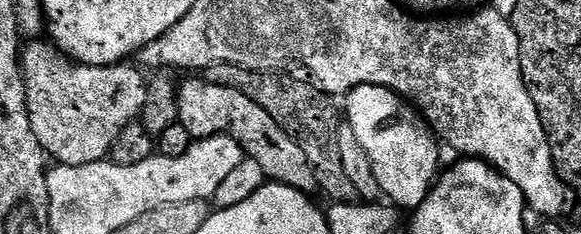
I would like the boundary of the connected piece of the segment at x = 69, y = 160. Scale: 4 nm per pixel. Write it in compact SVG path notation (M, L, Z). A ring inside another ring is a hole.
M47 39L36 40L33 44L25 43L22 48L22 67L24 70L24 85L26 86L26 106L30 114L30 126L34 130L34 134L38 137L38 142L44 147L45 153L49 157L53 156L56 164L65 164L66 166L86 166L93 164L99 160L105 159L111 153L114 146L114 138L118 138L118 134L122 134L122 130L126 130L126 126L130 126L139 117L143 110L143 103L146 102L148 80L145 73L139 67L131 68L131 63L121 62L118 64L107 64L106 66L98 66L97 64L79 64L73 60L71 56L60 51L55 44Z

